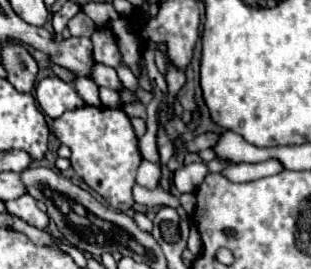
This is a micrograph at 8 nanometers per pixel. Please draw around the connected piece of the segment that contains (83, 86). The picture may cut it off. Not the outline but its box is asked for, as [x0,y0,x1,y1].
[73,77,101,107]

